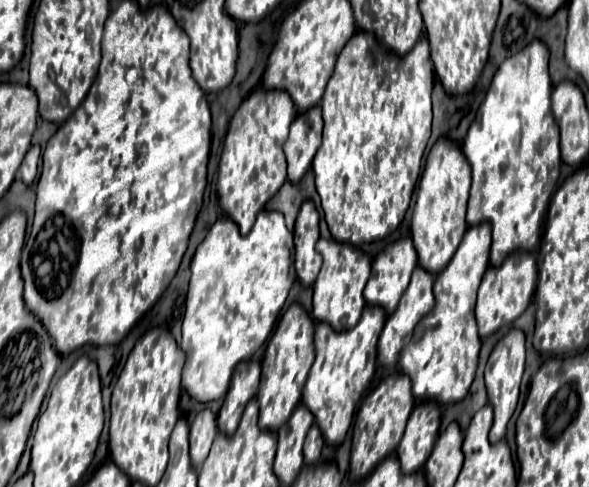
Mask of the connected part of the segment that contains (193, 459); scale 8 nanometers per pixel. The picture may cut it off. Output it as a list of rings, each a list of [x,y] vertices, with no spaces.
[[[204,409],[196,415],[190,427],[190,463],[196,471],[202,469],[214,437],[216,437],[216,415],[210,409]]]

